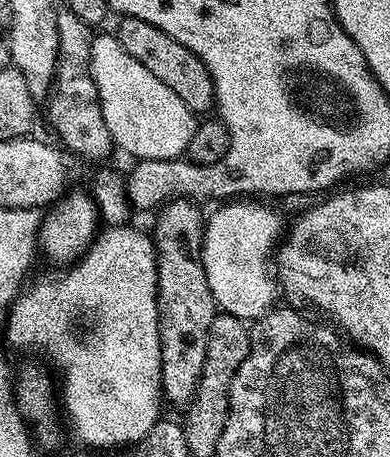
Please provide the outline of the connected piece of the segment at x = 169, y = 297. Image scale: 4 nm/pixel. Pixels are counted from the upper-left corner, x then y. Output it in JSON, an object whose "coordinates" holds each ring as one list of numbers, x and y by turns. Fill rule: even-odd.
{"coordinates":[[175,198,156,211,157,223,151,229,153,245,157,248,157,307,161,310,161,393,164,401,173,406,188,407,193,401,203,372,207,340,211,324,217,319,219,307,207,284,207,272,201,262,201,249,205,246,206,215,196,201]]}

